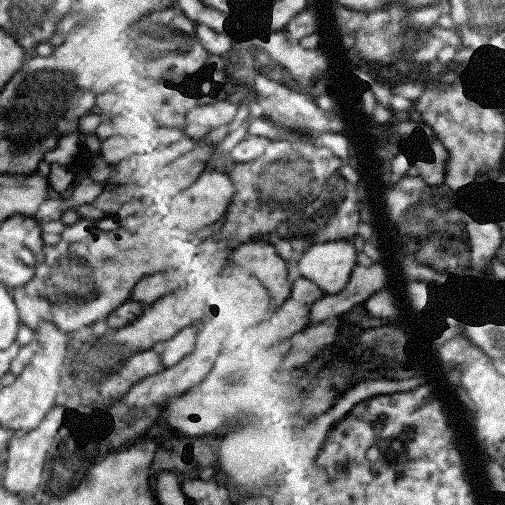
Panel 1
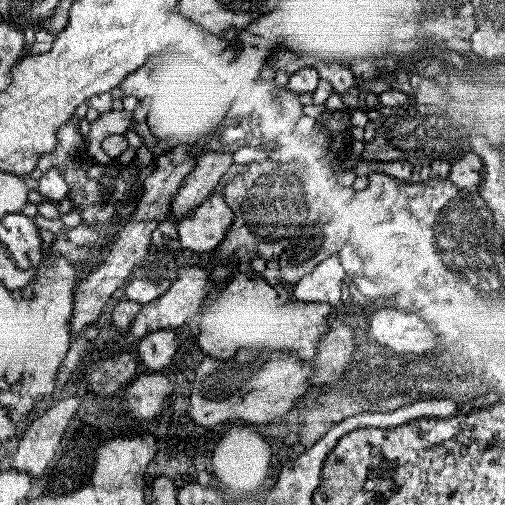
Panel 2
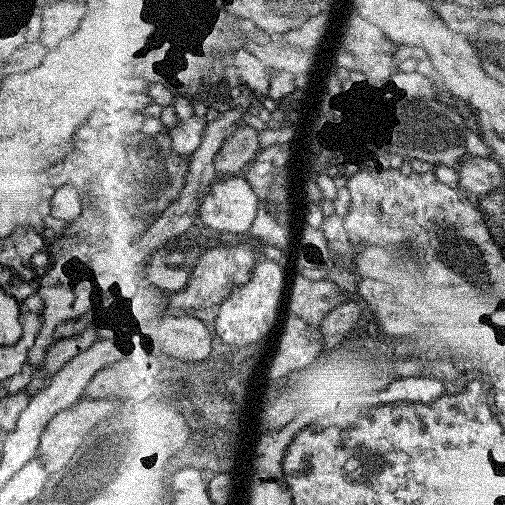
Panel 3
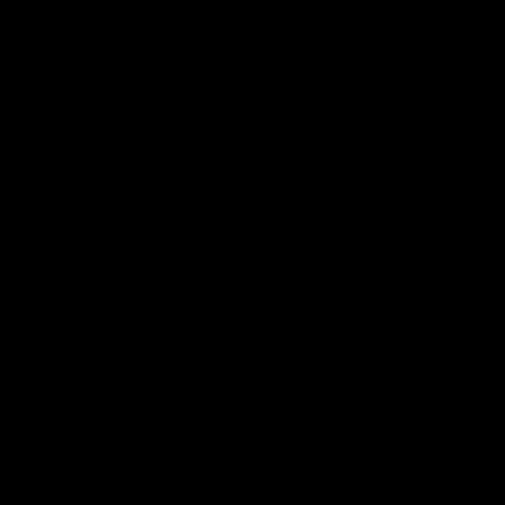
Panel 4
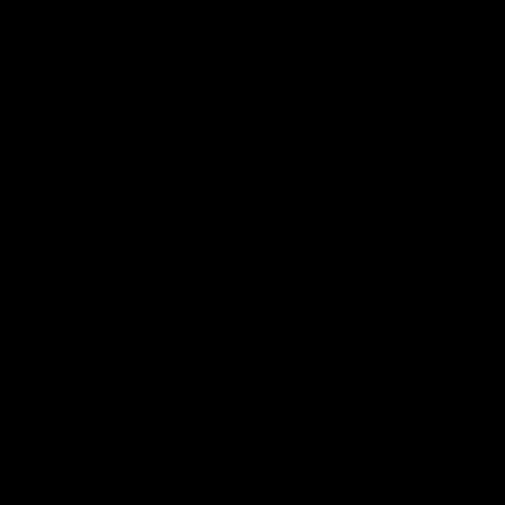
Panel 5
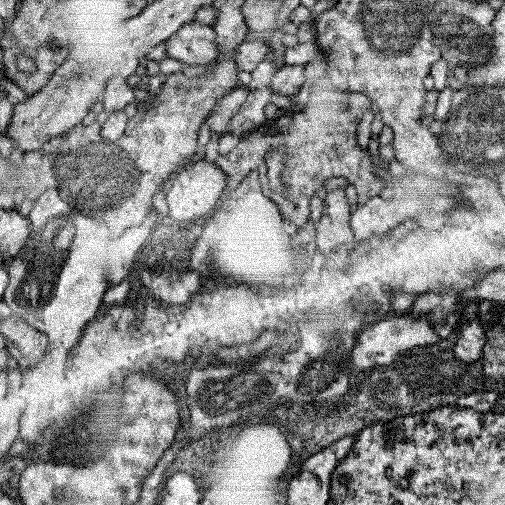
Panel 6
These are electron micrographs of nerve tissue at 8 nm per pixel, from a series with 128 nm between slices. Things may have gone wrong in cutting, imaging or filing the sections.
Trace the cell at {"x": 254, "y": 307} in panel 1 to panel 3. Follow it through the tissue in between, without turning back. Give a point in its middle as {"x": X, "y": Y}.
{"x": 250, "y": 312}

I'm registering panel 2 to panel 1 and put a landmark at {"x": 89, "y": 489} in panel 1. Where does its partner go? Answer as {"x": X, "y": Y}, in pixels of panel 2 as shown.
{"x": 84, "y": 488}

